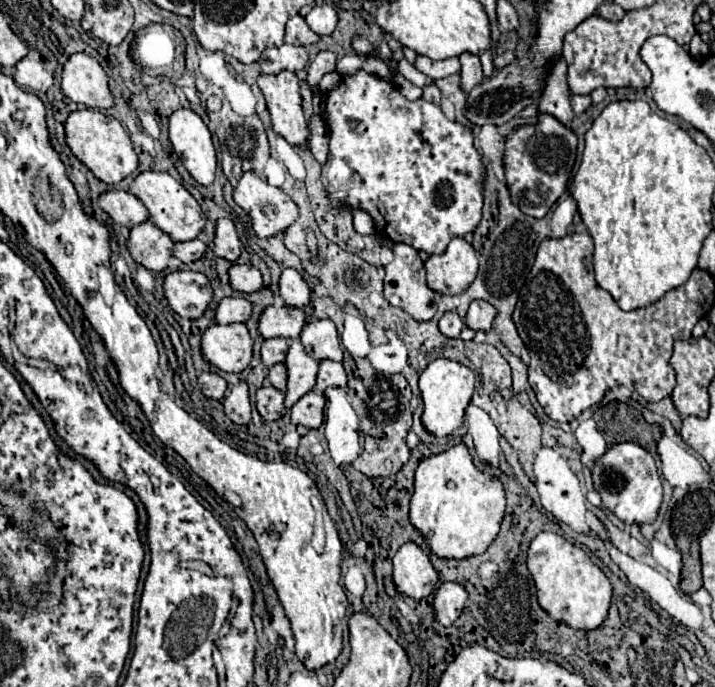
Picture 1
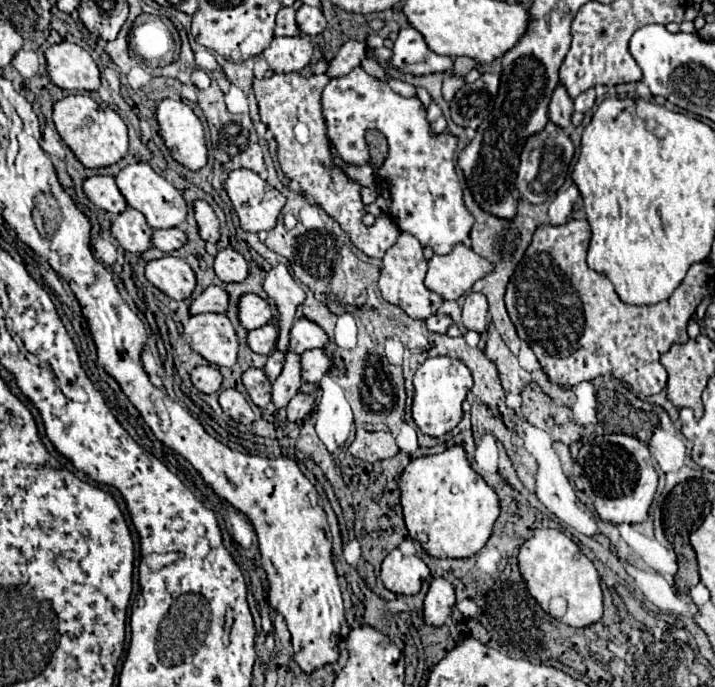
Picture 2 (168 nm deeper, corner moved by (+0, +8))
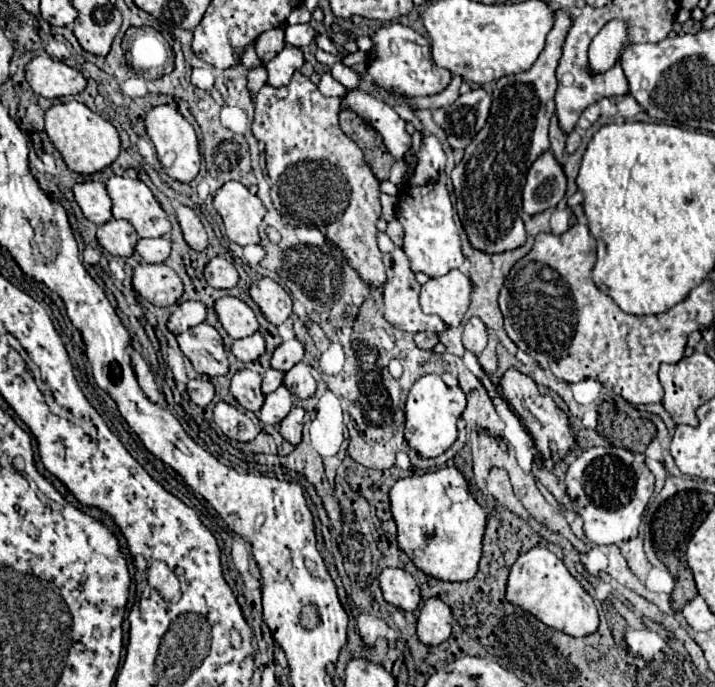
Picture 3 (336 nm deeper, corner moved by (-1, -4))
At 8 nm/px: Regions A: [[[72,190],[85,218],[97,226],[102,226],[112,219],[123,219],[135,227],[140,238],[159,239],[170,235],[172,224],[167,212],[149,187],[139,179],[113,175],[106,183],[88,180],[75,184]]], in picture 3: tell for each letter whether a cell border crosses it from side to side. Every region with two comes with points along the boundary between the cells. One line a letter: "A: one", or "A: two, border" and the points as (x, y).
A: two, border (106, 183), (106, 192), (112, 202), (111, 213), (114, 218)

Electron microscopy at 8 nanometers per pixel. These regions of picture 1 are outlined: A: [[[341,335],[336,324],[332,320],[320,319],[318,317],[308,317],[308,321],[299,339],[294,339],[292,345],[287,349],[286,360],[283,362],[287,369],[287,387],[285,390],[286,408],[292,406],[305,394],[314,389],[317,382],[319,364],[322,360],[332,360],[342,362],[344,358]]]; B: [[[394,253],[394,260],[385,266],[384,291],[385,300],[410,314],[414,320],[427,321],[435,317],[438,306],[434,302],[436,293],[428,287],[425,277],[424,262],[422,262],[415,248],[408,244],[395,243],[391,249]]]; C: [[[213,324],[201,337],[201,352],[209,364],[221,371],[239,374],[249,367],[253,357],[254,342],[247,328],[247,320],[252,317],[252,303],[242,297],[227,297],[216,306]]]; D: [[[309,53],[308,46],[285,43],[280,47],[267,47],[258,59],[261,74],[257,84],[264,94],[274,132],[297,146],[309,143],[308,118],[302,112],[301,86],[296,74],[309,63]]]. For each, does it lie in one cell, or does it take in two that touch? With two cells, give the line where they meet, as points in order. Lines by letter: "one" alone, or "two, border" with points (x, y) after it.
A: two, border (299, 338), (302, 346), (319, 361)
B: one
C: two, border (213, 322), (221, 324), (246, 323)
D: two, border (261, 73), (275, 73), (285, 68), (295, 73)

